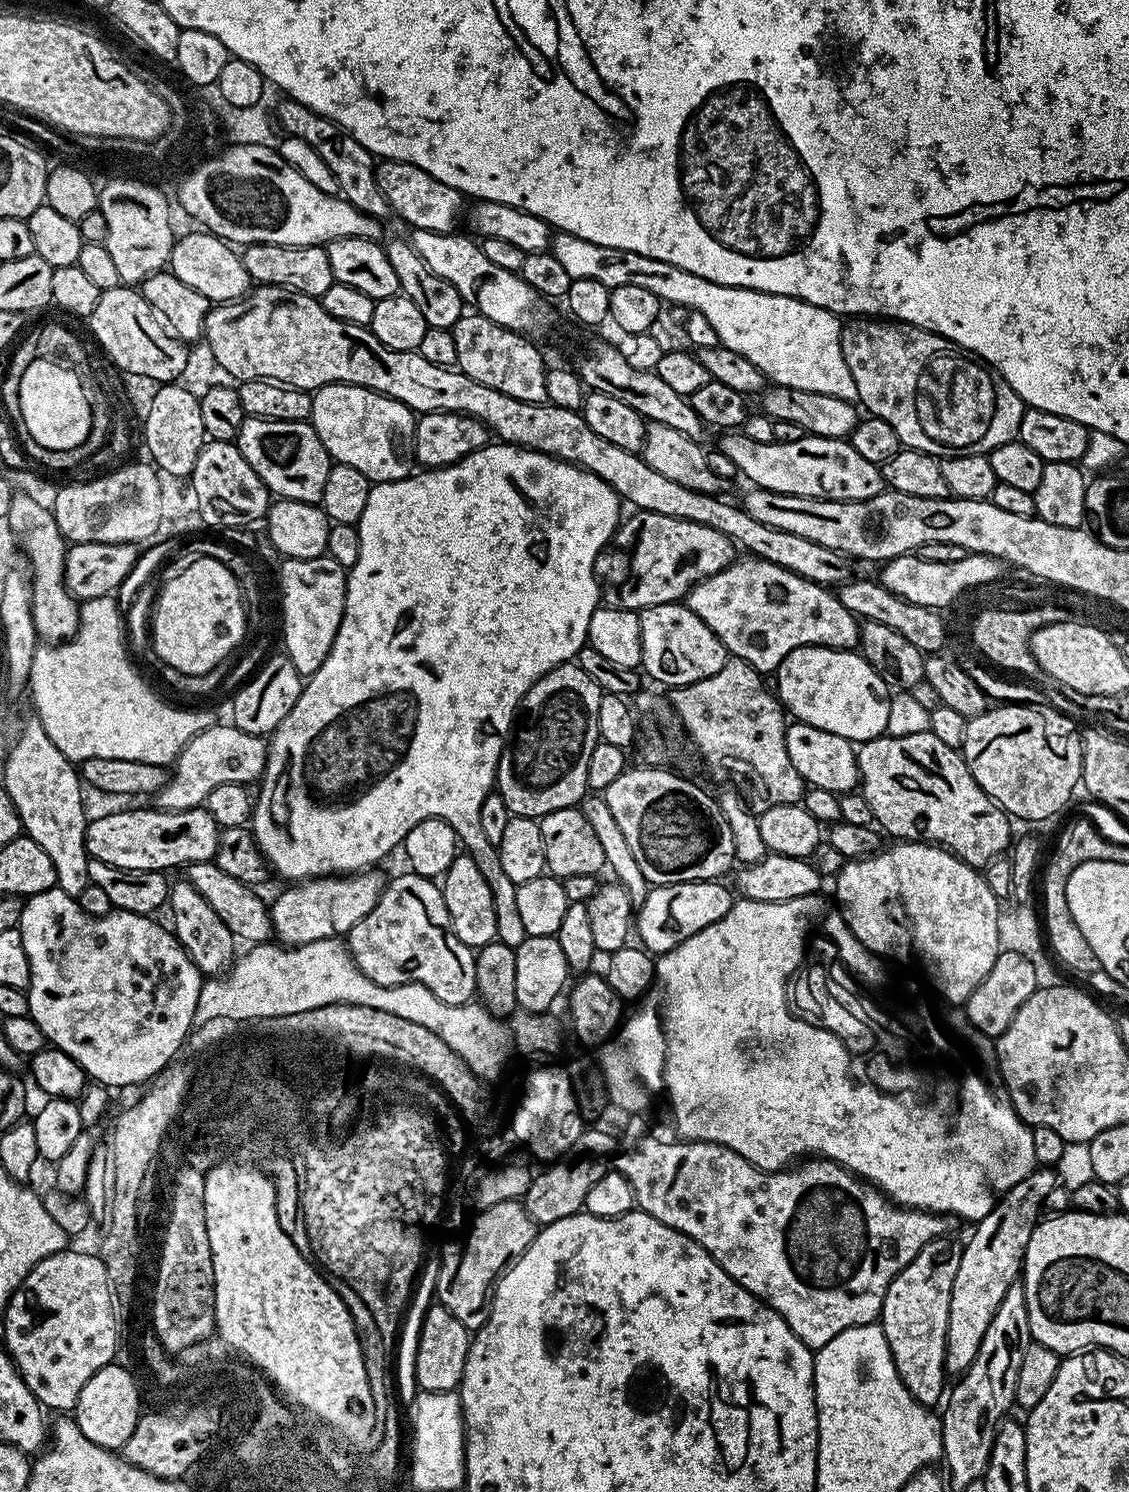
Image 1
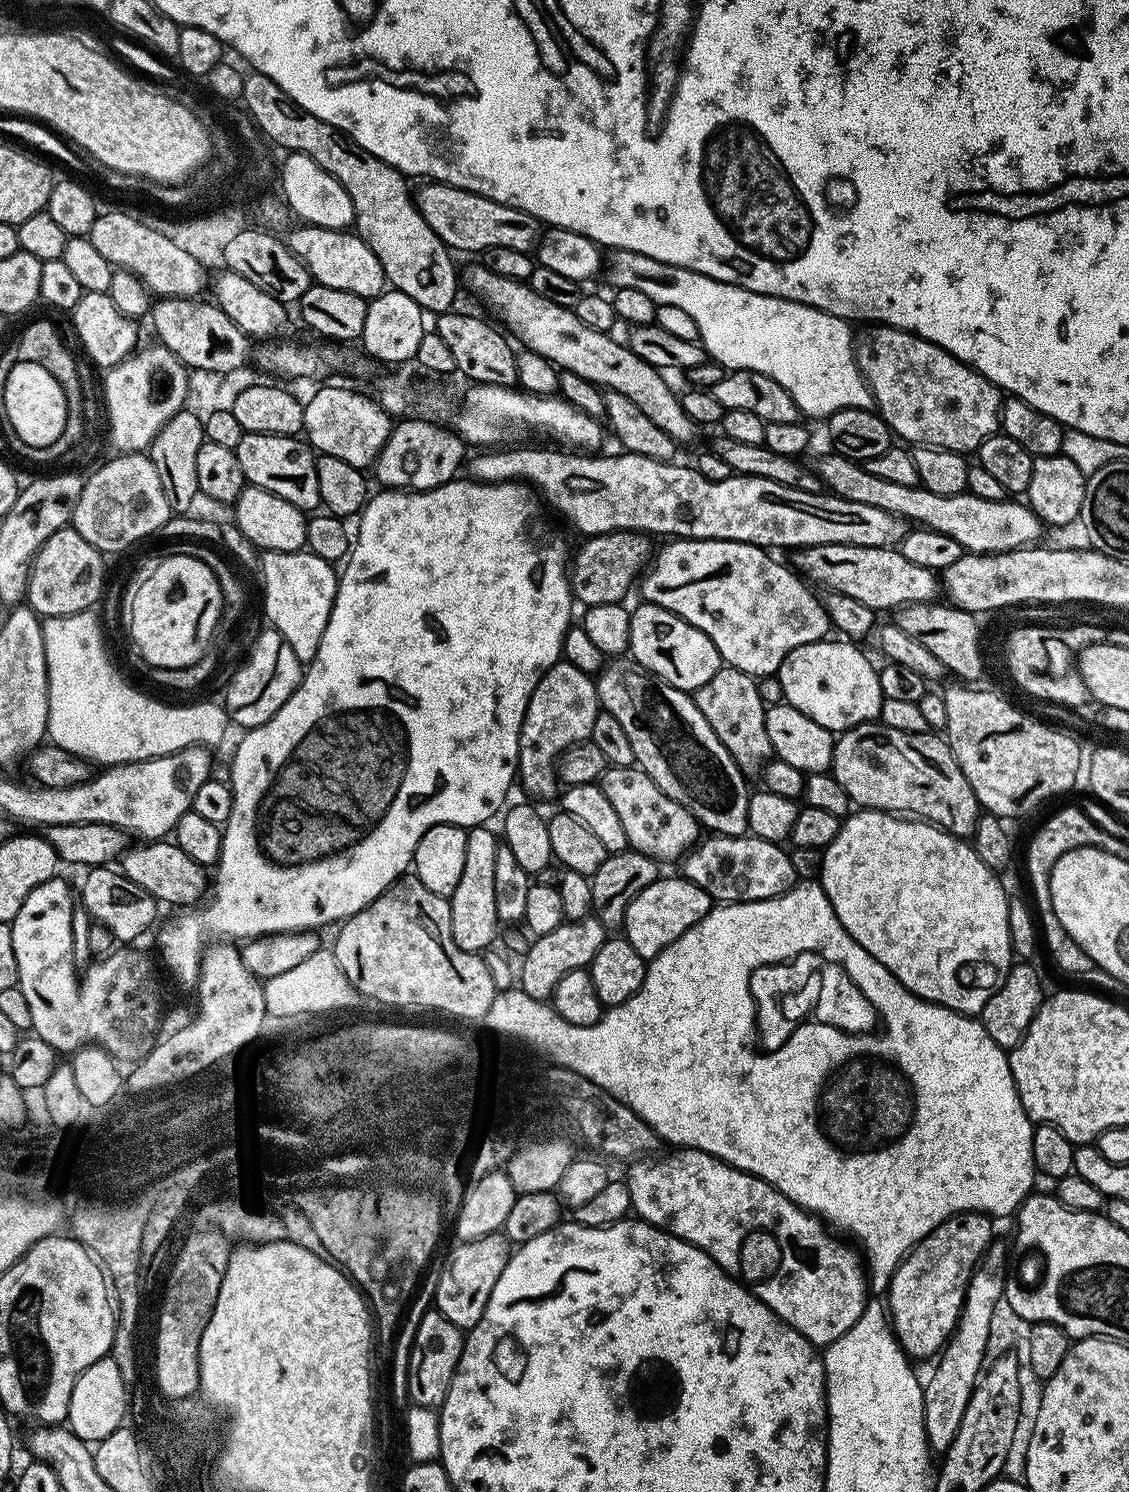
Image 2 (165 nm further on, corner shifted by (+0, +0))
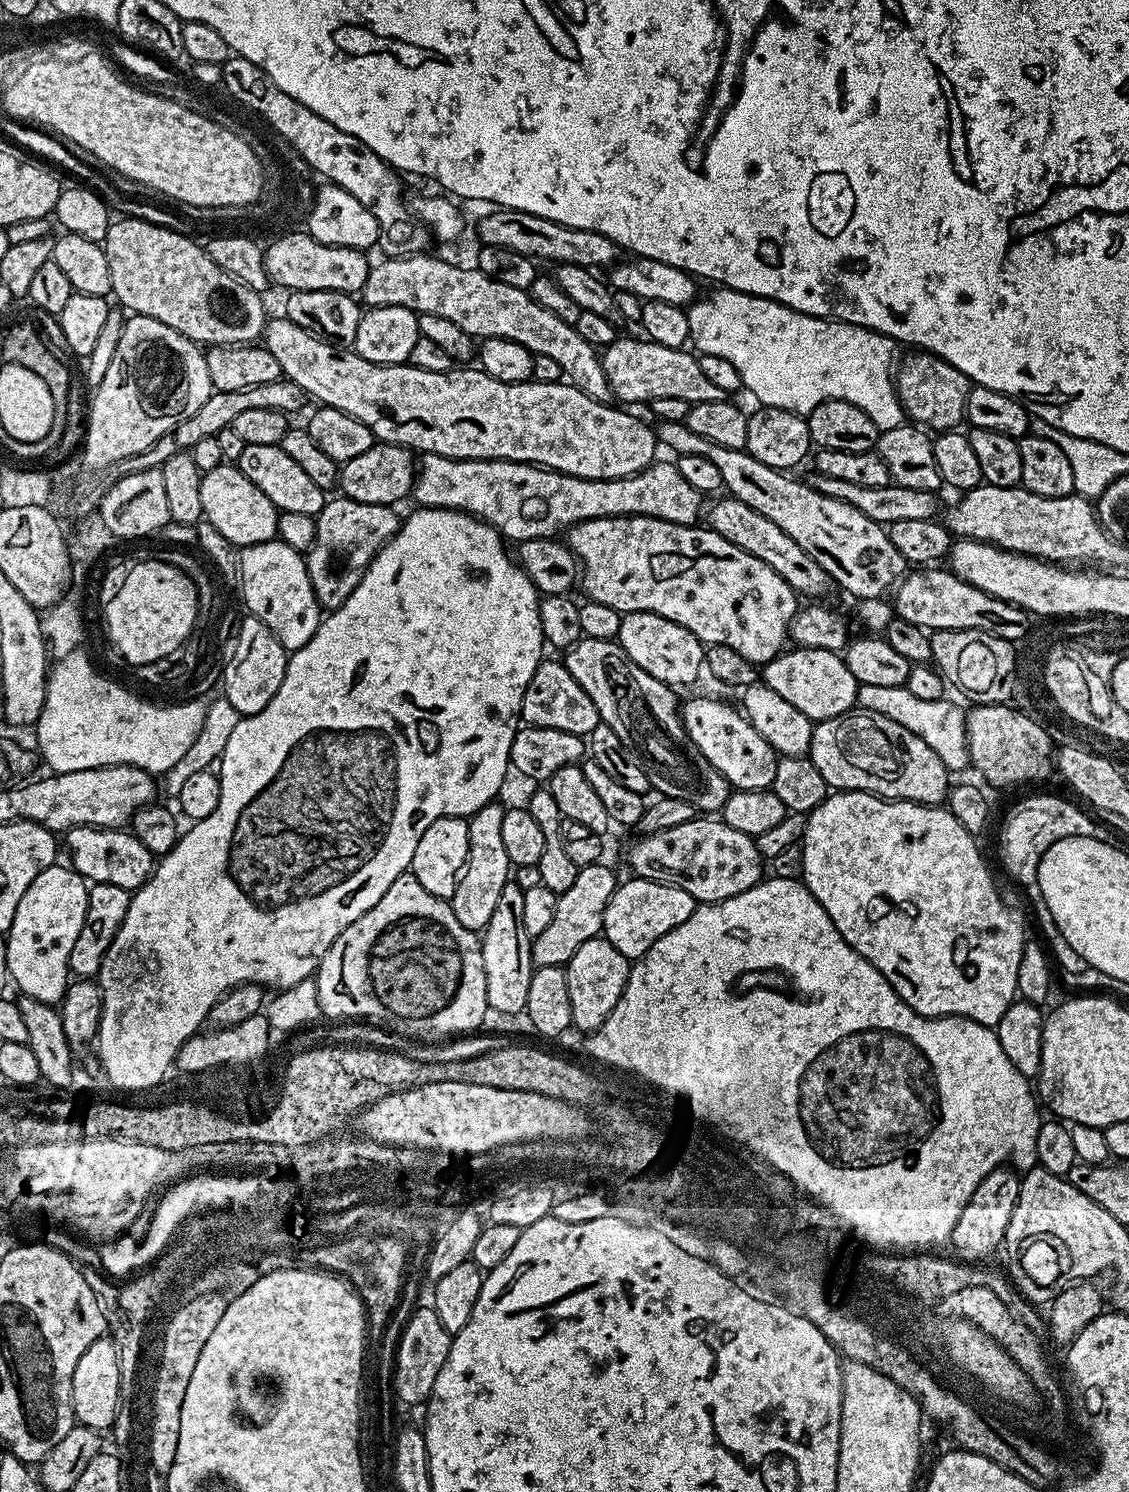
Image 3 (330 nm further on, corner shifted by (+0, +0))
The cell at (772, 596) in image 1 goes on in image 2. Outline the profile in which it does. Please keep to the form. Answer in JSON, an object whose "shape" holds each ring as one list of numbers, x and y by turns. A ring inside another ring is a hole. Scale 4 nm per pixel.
{"shape":[[672,538,664,543,668,544,662,545,661,548,659,545,658,551,651,557,650,563,639,577,638,589,640,588,641,594,644,595,641,597,649,604,661,604,663,608,670,610,678,618,690,622,690,626,702,630,702,634,706,634,706,638,710,638,710,642,714,642,721,661,727,667,742,670,746,675,753,678,768,676,771,672,773,675,779,673,782,662,786,658,786,654,790,654,790,650,794,650,798,646,806,646,810,642,818,642,829,635,830,623,823,599,819,595,816,597,811,592,813,589,787,563,784,563,785,565,779,564,774,557,768,556,772,554,758,545,734,542,733,540,685,540,683,538]]}

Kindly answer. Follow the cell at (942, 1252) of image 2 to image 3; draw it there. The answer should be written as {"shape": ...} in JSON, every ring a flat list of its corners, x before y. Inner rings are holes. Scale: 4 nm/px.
{"shape":[[1011,1167,995,1168,970,1194,970,1202,962,1206,962,1214,958,1214,958,1222,950,1237,951,1251,965,1262,984,1262,987,1256,1001,1251,1006,1238,1006,1226,1010,1222,1010,1214,1014,1214,1014,1206,1020,1189,1020,1176]]}

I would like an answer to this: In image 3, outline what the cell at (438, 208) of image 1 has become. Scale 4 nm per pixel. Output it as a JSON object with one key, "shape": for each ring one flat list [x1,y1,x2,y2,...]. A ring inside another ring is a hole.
{"shape":[[513,208,492,210,492,213,480,224,479,243,502,246,506,250,518,250,518,254,531,256,537,262,549,260,552,266,569,264,589,270,601,270,600,268,608,270,618,260,618,255,616,256,618,245,594,230,562,226,550,218,542,218,529,212,515,212]]}

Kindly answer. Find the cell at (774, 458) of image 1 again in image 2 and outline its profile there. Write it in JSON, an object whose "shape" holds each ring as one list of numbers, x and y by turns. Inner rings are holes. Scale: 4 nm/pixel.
{"shape":[[827,454,820,460,818,475,825,489,850,502,862,502,866,506,878,506,891,516,899,516,905,522,921,528,933,528,942,534,950,534,968,552,1009,552,1015,548,1027,548,1035,545,1043,532,1044,525,1027,503,1016,498,987,500,963,492,957,496,930,494,930,490,919,486,901,486,870,474,863,463,845,456]]}

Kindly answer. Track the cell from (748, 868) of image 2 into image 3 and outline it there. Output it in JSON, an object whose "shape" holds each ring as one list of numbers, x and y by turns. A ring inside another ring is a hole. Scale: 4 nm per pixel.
{"shape":[[697,818,682,822,682,826,670,826,639,838,641,840,628,852,628,864,636,871,633,873,642,880,678,886,700,904,716,904,719,900,734,898,753,888,766,876,766,861,761,856,755,839,742,834,742,830,734,830,734,826,726,826,720,818]]}

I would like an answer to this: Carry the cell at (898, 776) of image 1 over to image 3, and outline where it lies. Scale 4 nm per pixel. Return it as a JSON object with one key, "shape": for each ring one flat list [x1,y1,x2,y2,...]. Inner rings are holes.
{"shape":[[859,706,829,720,819,721,812,729,807,757,818,766,829,789,868,792,885,800,912,800,916,804,940,806,948,799,950,769,906,726]]}

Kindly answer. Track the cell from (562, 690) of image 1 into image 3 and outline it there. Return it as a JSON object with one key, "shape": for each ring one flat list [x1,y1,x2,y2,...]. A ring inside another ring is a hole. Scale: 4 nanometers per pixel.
{"shape":[[551,658,541,660,538,670,534,670,534,678,530,678,530,686,526,686,526,694,522,698,520,718,529,728,566,730,585,738,591,734,594,726,602,723,598,706,594,706,590,694,578,686,574,674,566,670,563,662]]}

